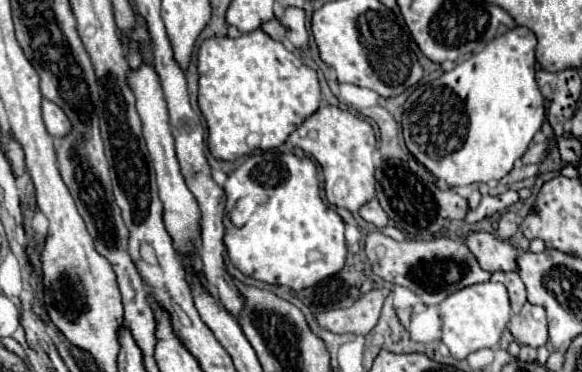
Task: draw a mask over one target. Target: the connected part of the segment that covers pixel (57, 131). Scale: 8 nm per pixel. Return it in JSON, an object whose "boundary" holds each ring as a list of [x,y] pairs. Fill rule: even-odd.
{"boundary":[[[47,98],[43,100],[43,120],[45,120],[47,132],[55,138],[61,138],[65,136],[65,132],[69,132],[69,120],[65,112],[61,112],[61,108]]]}

